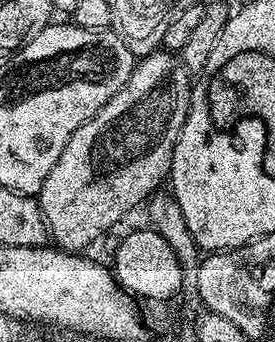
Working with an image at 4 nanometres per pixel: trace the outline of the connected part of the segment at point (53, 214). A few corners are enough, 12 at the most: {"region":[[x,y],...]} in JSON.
{"region":[[170,51],[68,139],[36,194],[81,254],[167,180],[190,106]]}

